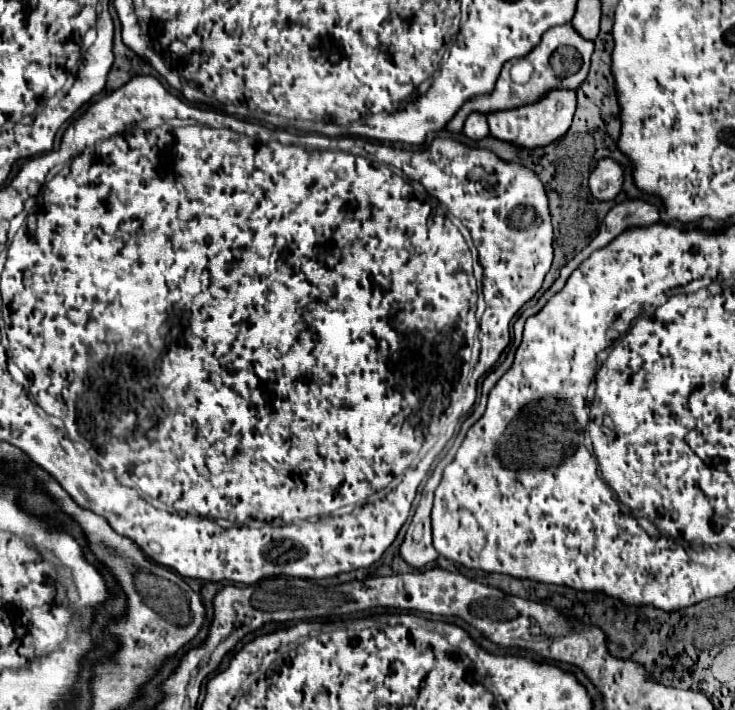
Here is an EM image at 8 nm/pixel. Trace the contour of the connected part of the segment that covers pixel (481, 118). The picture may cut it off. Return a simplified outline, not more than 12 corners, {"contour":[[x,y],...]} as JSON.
{"contour":[[481,112],[469,114],[463,132],[481,140],[489,134],[487,118]]}

